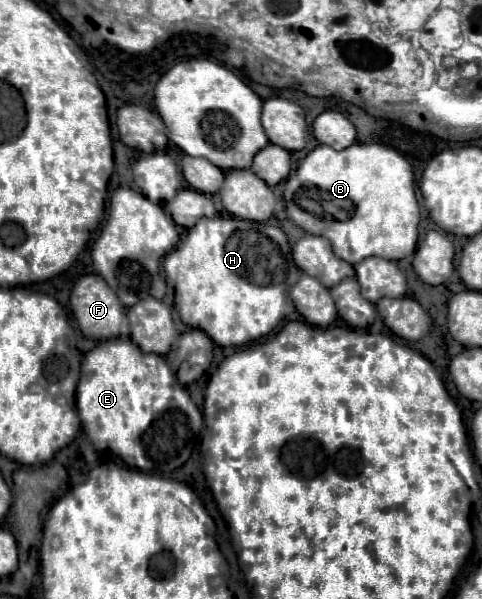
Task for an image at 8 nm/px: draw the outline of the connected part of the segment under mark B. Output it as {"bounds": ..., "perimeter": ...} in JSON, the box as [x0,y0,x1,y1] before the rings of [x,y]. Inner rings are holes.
{"bounds":[283,142,419,264],"perimeter":[[[355,142],[345,150],[335,150],[319,144],[301,160],[295,176],[287,180],[283,196],[317,218],[351,220],[347,252],[335,252],[337,258],[349,264],[357,264],[369,256],[401,260],[415,252],[419,204],[413,188],[413,168],[389,146]]]}

